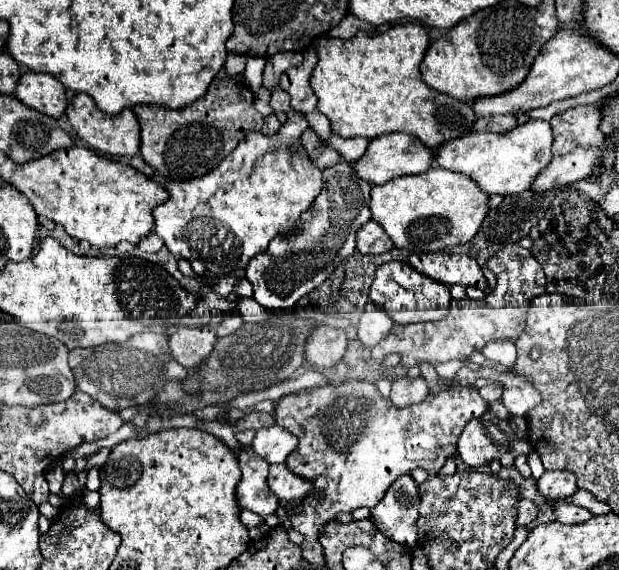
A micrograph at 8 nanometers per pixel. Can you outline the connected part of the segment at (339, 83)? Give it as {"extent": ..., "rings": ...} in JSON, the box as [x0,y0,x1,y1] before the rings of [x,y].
{"extent":[311,22,475,148],"rings":[[[419,22],[393,24],[387,32],[377,32],[371,36],[359,32],[351,40],[319,38],[315,42],[317,64],[311,74],[311,88],[317,96],[317,110],[329,118],[331,130],[341,138],[353,136],[377,138],[389,132],[407,132],[417,136],[429,148],[437,148],[447,140],[471,132],[471,122],[475,122],[475,116],[469,102],[461,102],[453,96],[441,94],[423,84],[419,74],[419,62],[423,60],[427,46],[429,38]]]}

